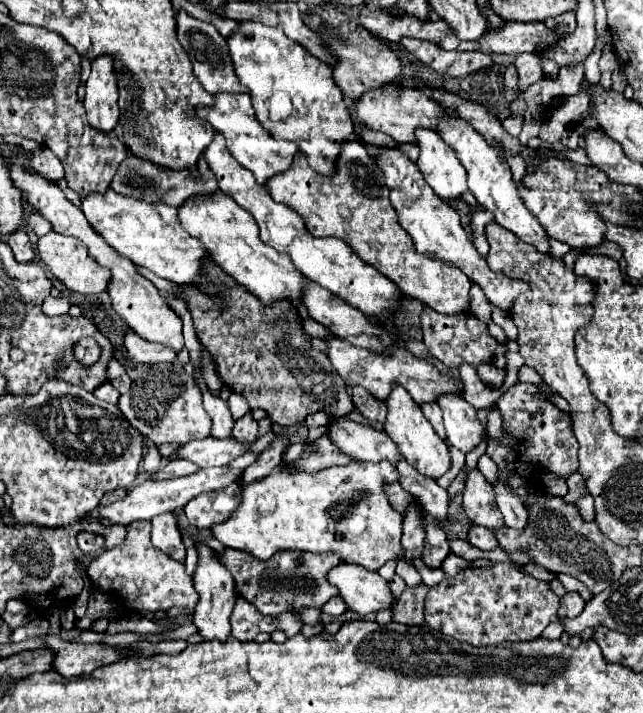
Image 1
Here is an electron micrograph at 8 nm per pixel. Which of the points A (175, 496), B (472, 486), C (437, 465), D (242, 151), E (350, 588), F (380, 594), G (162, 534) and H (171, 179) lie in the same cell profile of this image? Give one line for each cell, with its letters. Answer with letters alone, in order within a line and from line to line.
A
B
C
D
E F
G
H

